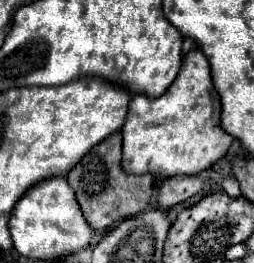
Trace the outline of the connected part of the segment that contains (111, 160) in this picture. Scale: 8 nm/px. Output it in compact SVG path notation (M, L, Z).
M112 133L96 147L92 147L84 159L68 171L68 183L76 193L76 199L82 207L84 219L96 231L110 229L114 223L120 223L144 209L148 209L150 199L154 195L154 175L128 175L122 169L122 133Z

